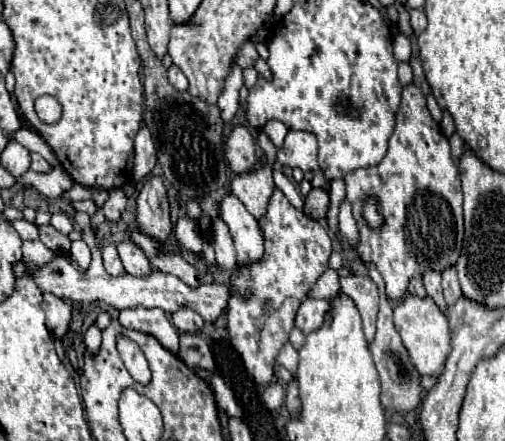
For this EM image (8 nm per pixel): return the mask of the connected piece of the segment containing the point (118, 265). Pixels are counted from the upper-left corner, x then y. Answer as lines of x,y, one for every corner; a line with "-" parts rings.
106,245
102,249
102,259
104,259
104,267
110,275
114,277
120,277
120,275
126,275
124,267
122,267
122,261
120,261
120,255
116,251
116,245

